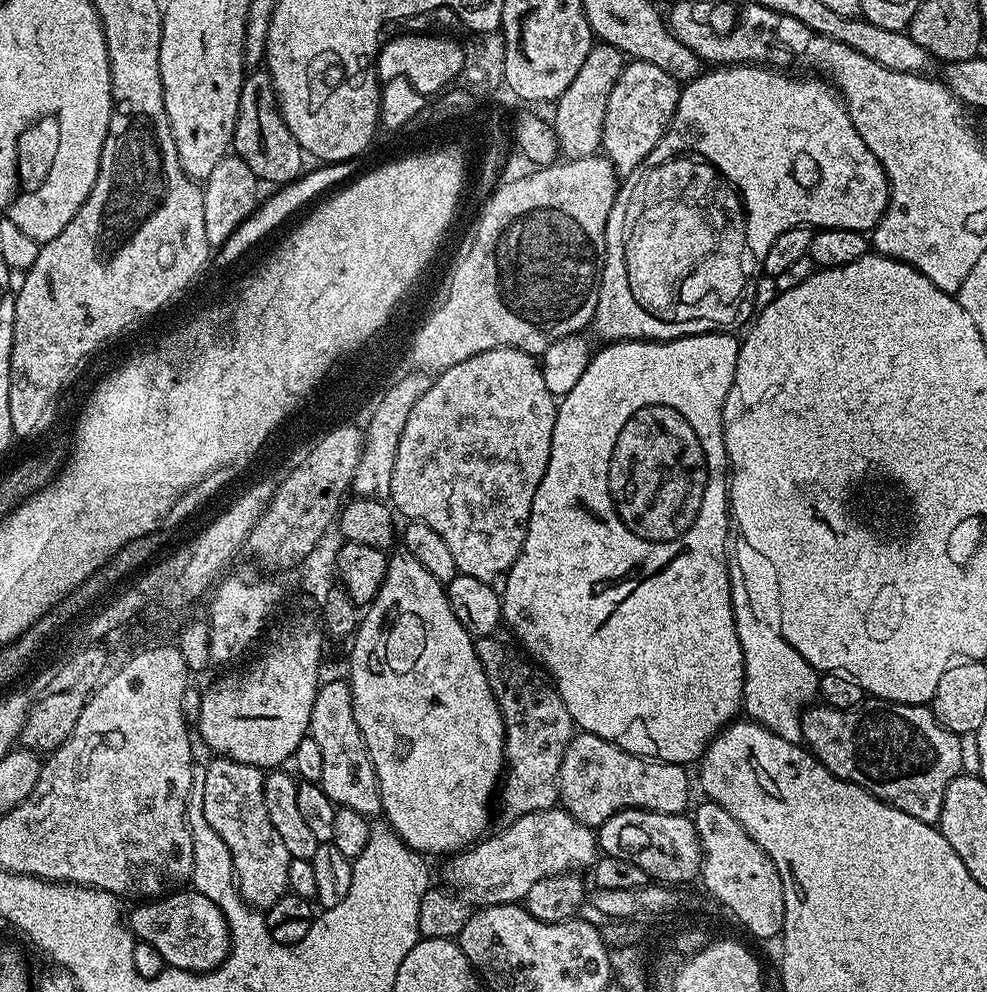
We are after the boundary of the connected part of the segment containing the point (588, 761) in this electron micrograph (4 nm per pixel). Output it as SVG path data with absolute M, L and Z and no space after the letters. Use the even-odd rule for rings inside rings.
M577 731L562 758L559 803L575 820L593 830L599 829L615 812L628 808L662 814L683 813L692 796L688 772L685 765L635 756L594 734Z

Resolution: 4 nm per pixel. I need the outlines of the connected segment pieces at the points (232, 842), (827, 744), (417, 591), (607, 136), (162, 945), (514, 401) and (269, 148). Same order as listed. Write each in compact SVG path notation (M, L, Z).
M212 758L206 764L206 784L202 809L206 822L214 826L214 834L226 842L236 871L236 886L246 903L257 910L266 910L288 892L288 867L292 856L278 838L264 801L265 773L254 765L225 758Z
M873 699L861 704L859 708L838 710L820 702L805 708L804 715L800 717L800 729L808 751L824 763L826 770L846 782L862 786L862 790L874 794L890 807L902 810L902 814L918 818L918 822L939 825L942 802L946 798L946 786L950 786L952 779L961 775L964 752L960 749L961 737L943 728L937 722L931 707Z
M396 550L388 556L388 569L386 570L386 578L382 582L382 586L378 590L378 594L372 599L372 603L367 605L366 611L368 612L359 617L356 634L350 641L350 647L352 647L352 653L348 656L348 673L346 673L346 679L349 688L352 690L352 709L354 710L354 722L358 722L358 730L362 734L362 738L366 742L366 750L370 754L372 759L372 765L376 771L376 777L378 778L378 786L380 787L380 797L382 798L382 816L386 821L389 828L399 836L405 846L408 847L413 853L425 854L429 852L430 855L436 856L439 852L448 852L447 854L456 854L461 850L467 849L469 846L477 843L489 831L488 828L488 803L493 803L494 797L498 792L498 785L502 780L502 773L504 765L506 763L504 758L504 719L502 714L498 710L498 702L494 698L494 694L490 690L490 682L486 678L486 670L482 670L482 662L478 658L476 653L476 640L470 635L470 633L464 629L462 622L458 622L458 618L454 618L454 610L450 610L450 602L448 601L448 594L445 585L438 582L438 578L434 578L434 574L429 574L427 570L422 567L422 562L418 562L418 558L414 558L408 552L403 550Z
M632 60L620 70L614 90L606 102L606 118L602 126L602 152L607 156L617 173L626 178L654 150L654 146L668 128L676 103L680 97L681 85L666 70L645 60Z
M173 890L159 898L140 902L129 916L127 913L126 923L128 931L139 943L154 946L154 950L162 954L167 967L181 968L187 972L212 971L228 957L228 950L232 947L232 937L228 935L228 920L222 910L218 910L218 906L210 898L206 898L206 894L195 890Z
M496 348L474 354L466 358L466 362L458 362L439 373L433 379L430 390L426 390L426 394L422 394L422 398L414 402L410 418L406 418L406 430L402 430L402 442L398 442L398 458L394 458L394 478L390 481L391 507L399 515L401 512L404 518L426 522L426 526L431 526L436 533L442 534L442 539L446 541L446 547L456 563L457 573L461 576L494 581L499 575L507 573L522 550L530 510L534 506L534 494L538 494L538 482L542 482L542 474L546 474L550 462L558 407L557 397L552 396L550 390L546 390L546 378L542 378L540 366L541 361L535 355L516 348Z
M251 71L244 79L232 148L235 155L246 162L257 181L261 183L283 186L298 179L303 173L304 151L285 124L284 116L280 113L279 101L276 99L276 89L267 71Z

